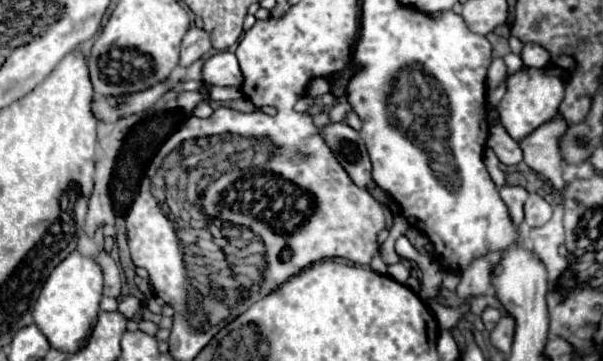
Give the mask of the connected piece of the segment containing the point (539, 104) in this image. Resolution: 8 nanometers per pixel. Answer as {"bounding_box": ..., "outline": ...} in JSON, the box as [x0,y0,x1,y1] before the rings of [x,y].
{"bounding_box":[498,68,564,142],"outline":[[[530,68],[528,72],[522,72],[522,70],[516,72],[514,76],[508,78],[506,94],[498,104],[498,114],[500,114],[502,126],[518,142],[524,140],[530,132],[534,132],[538,126],[542,126],[544,122],[548,122],[556,116],[558,106],[564,98],[562,90],[564,90],[564,86],[562,86],[562,80],[558,76],[548,76],[536,68]]]}

